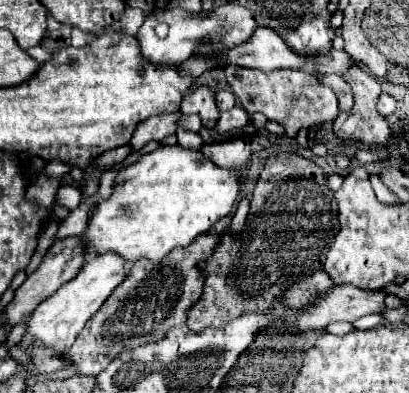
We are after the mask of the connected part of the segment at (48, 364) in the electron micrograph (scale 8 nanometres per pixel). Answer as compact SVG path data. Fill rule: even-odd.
M43 348L33 350L33 364L35 364L37 374L39 372L49 374L49 372L55 372L65 366L65 362L57 354L53 354L53 350L43 350Z

